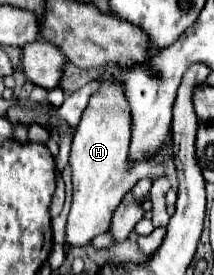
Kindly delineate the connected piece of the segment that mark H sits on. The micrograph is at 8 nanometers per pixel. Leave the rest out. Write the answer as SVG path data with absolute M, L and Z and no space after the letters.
M98 75L98 77L102 77L102 83L100 83L100 87L98 87L98 91L96 93L92 93L92 97L90 97L90 101L88 101L88 107L86 107L86 111L82 113L82 119L80 119L80 123L78 123L78 127L76 127L76 131L74 131L74 139L72 139L72 151L70 151L70 167L72 167L72 185L74 185L74 193L72 193L72 209L70 209L70 215L68 215L68 225L66 225L66 243L70 245L70 247L82 247L82 245L86 245L86 243L90 243L96 235L102 235L102 233L106 233L108 229L110 229L110 219L112 219L112 215L114 215L114 207L118 207L118 203L122 201L122 197L138 183L138 181L142 181L142 179L150 179L150 181L156 181L156 179L160 179L160 177L164 177L166 173L164 173L164 167L160 167L160 165L156 165L156 163L142 163L142 165L134 165L132 169L128 169L126 167L126 159L128 159L128 145L130 145L130 131L132 131L132 115L130 115L130 103L126 103L126 93L122 91L122 85L120 83L114 83L114 79L106 79L104 75Z

